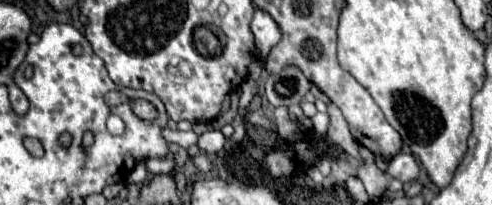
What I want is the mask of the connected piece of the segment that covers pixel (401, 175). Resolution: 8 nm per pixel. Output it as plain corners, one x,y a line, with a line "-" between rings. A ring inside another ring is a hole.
401,151
401,153
397,153
393,157
387,173
391,177
407,183
407,181
413,181
413,179
419,177
419,165
417,165
417,161
415,161
415,157
411,153
403,153

